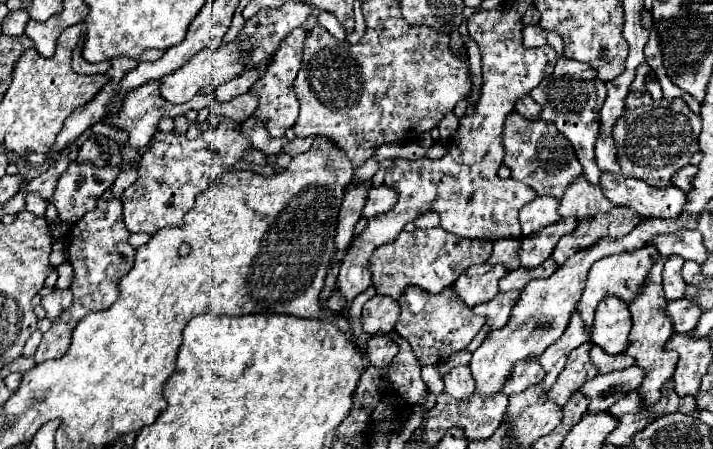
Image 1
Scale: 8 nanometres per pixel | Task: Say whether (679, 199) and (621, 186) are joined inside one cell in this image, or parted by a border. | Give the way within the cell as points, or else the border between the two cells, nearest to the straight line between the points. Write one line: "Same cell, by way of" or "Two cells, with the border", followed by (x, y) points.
Same cell, by way of (665, 200), (632, 197)

